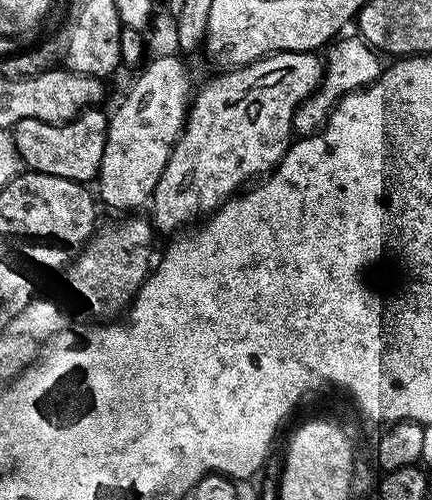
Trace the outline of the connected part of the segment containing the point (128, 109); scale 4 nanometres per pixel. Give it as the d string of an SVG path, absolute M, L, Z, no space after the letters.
M170 55L152 59L137 72L138 80L114 115L112 111L109 116L104 157L96 180L101 202L122 213L134 213L137 207L149 204L156 181L160 181L160 173L164 173L164 165L168 165L168 157L172 157L172 149L186 128L186 112L192 102L189 69Z

